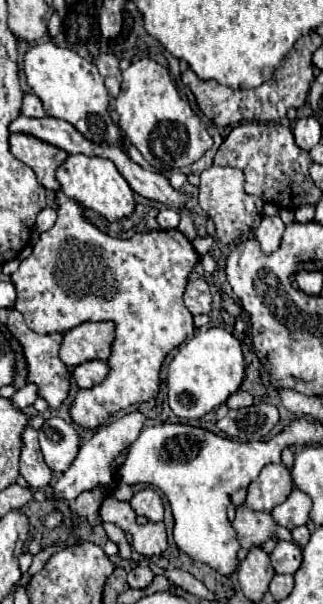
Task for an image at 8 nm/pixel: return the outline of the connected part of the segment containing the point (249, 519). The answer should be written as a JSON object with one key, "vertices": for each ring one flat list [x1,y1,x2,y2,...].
{"vertices":[[247,505,237,507,237,517,233,521,233,529,237,533,237,539,241,547,261,547,267,539,277,541,293,541,291,531,277,525,271,517,271,513,259,513,251,511]]}

